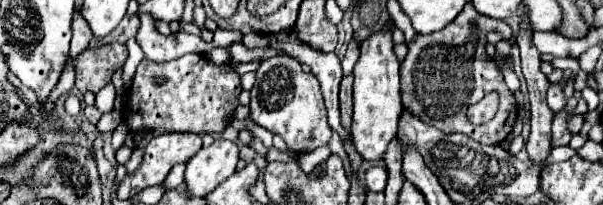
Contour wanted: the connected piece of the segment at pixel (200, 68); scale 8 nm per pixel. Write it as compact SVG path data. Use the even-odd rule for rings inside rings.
M185 54L177 60L161 64L147 58L141 60L133 82L127 88L123 110L123 120L129 132L139 136L131 158L125 162L127 172L135 172L141 166L145 144L149 144L149 140L155 136L179 130L197 134L221 134L231 124L231 116L239 106L241 90L241 74L231 68L231 62L213 64L205 54ZM155 76L163 76L163 82L157 84Z

